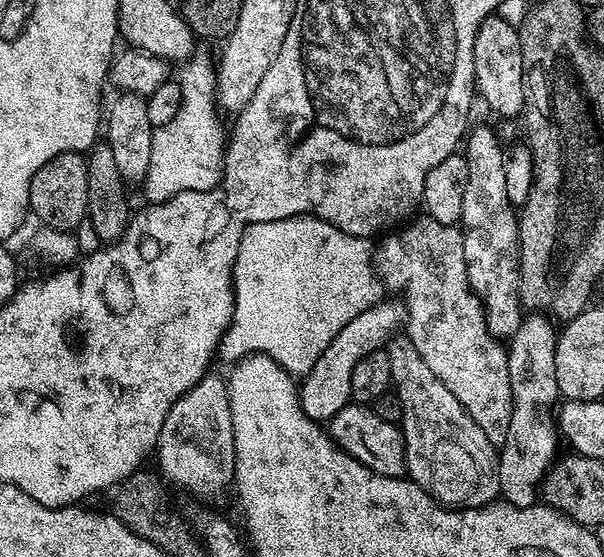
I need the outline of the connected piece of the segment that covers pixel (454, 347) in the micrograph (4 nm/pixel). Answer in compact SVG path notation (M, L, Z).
M428 217L420 218L406 222L400 229L386 234L380 240L381 244L376 244L376 278L381 280L386 292L402 291L405 294L403 304L406 317L403 327L415 349L419 349L419 357L423 357L427 369L431 369L431 373L435 373L435 377L439 377L439 381L443 381L443 385L447 385L447 389L455 393L459 405L463 405L463 409L471 413L471 417L480 425L483 433L487 433L487 441L491 441L494 447L500 449L503 441L507 441L507 429L511 429L513 412L511 377L507 373L509 352L497 336L489 331L481 298L469 288L465 268L465 236L462 228L457 225L443 225Z

